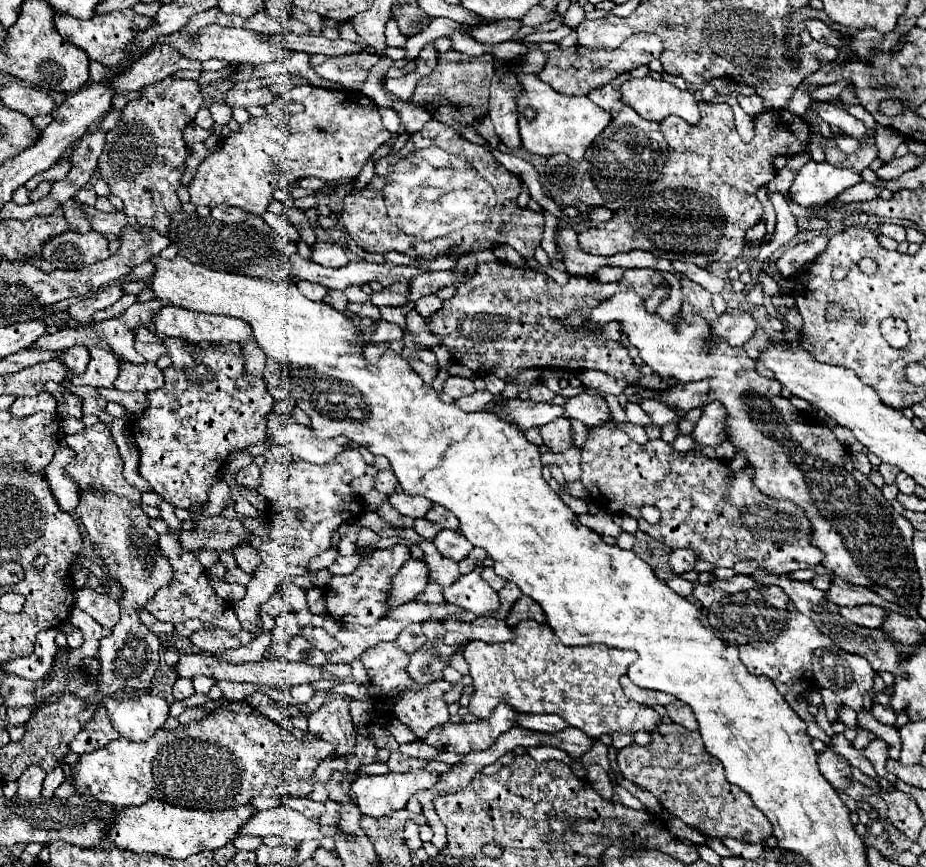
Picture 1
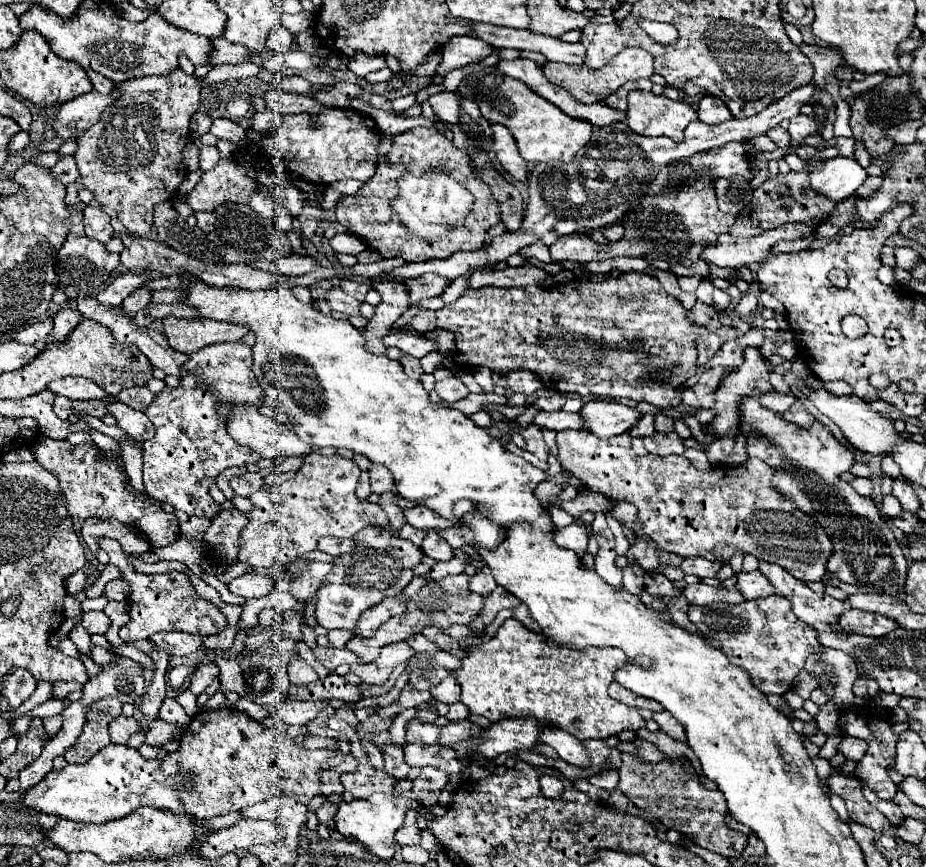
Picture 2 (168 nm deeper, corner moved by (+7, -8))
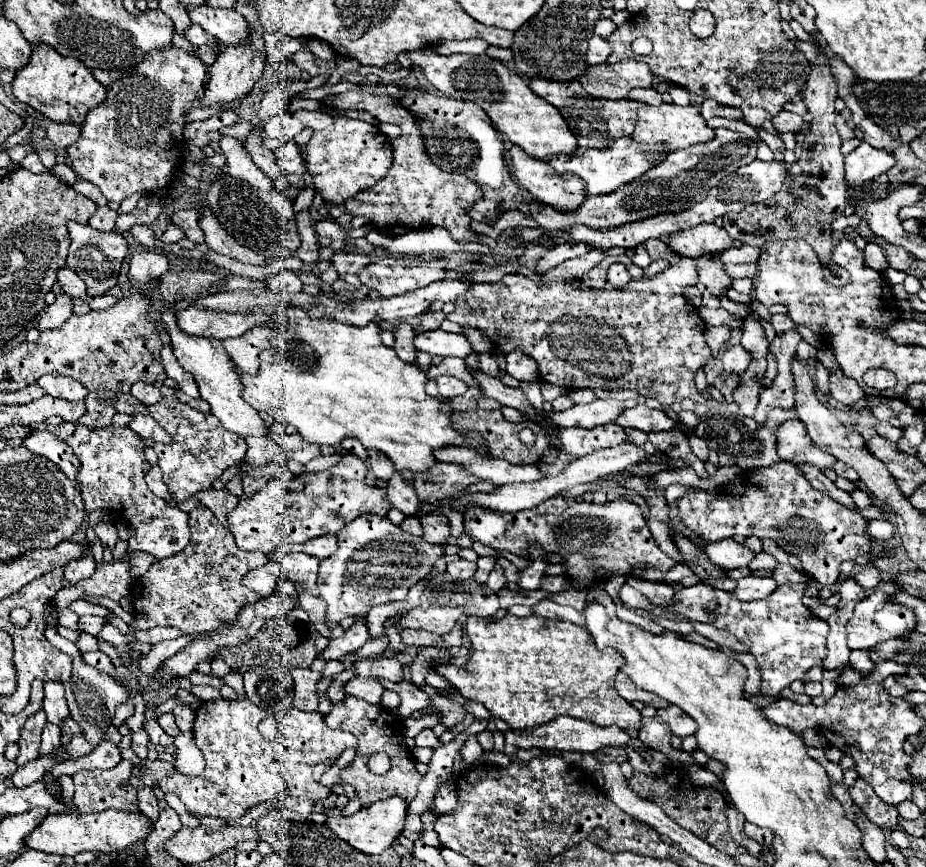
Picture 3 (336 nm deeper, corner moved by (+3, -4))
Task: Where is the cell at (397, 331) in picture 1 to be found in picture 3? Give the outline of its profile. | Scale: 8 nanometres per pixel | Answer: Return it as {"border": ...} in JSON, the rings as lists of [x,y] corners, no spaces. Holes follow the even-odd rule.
{"border":[[[442,329],[418,333],[414,337],[414,345],[418,351],[440,355],[440,357],[460,357],[466,359],[474,349],[470,341],[460,333],[446,333]]]}

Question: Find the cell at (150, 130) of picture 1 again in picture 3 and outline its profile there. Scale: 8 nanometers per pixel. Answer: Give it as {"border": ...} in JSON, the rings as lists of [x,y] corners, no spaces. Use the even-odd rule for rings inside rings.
{"border":[[[170,47],[162,51],[146,53],[146,59],[136,67],[128,69],[120,79],[110,83],[106,101],[92,109],[82,125],[82,135],[72,143],[66,153],[70,157],[72,169],[86,181],[94,183],[108,201],[122,201],[136,191],[154,193],[168,187],[170,173],[182,161],[184,151],[184,115],[202,95],[202,87],[208,79],[208,69],[190,53]]]}

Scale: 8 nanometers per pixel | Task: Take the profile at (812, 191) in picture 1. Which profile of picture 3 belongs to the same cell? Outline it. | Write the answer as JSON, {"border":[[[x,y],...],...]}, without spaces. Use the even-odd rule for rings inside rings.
{"border":[[[862,143],[850,155],[846,155],[846,183],[850,187],[862,187],[874,177],[888,173],[894,165],[896,159],[892,153]]]}

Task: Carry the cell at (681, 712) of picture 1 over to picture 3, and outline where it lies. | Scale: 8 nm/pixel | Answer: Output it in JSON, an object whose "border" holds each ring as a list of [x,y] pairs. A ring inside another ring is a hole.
{"border":[[[668,705],[664,709],[658,709],[658,715],[670,725],[672,733],[678,735],[678,737],[688,737],[688,735],[694,735],[694,731],[698,729],[696,723],[678,707],[674,705]]]}

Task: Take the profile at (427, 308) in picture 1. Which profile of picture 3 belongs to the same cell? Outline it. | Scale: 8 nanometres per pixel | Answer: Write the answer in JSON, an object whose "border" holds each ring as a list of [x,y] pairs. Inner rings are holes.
{"border":[[[426,311],[422,313],[422,329],[424,331],[434,331],[440,327],[440,323],[446,319],[442,311]]]}

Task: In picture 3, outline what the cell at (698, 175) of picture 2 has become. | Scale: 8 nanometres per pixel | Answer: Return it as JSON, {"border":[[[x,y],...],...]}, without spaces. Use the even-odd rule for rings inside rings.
{"border":[[[564,243],[564,245],[556,245],[552,247],[542,259],[538,259],[536,263],[536,273],[546,273],[548,269],[556,267],[558,263],[566,261],[566,259],[572,259],[572,257],[580,257],[580,255],[586,255],[592,247],[584,245],[584,243]]]}

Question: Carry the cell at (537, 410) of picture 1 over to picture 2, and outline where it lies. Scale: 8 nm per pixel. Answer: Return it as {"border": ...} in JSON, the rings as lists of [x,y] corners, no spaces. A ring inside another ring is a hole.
{"border":[[[538,411],[534,417],[534,425],[552,431],[564,431],[564,429],[580,429],[582,419],[580,415],[566,411]]]}

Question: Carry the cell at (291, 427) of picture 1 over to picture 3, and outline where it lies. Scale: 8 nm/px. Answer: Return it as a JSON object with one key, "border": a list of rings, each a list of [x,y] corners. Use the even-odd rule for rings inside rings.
{"border":[[[174,305],[168,307],[166,311],[162,311],[162,321],[168,327],[168,333],[170,333],[170,339],[172,339],[170,345],[174,349],[174,355],[176,355],[178,363],[182,365],[184,371],[188,371],[188,373],[194,375],[202,399],[210,403],[212,415],[216,415],[220,419],[222,427],[228,429],[228,431],[232,431],[232,433],[238,433],[242,437],[246,437],[246,435],[256,435],[256,437],[258,435],[264,435],[266,433],[266,427],[264,427],[258,411],[252,409],[242,399],[242,383],[240,383],[240,377],[234,373],[234,363],[228,357],[228,353],[224,351],[222,341],[220,339],[210,339],[210,337],[186,335],[178,327],[178,323],[176,323]]]}

